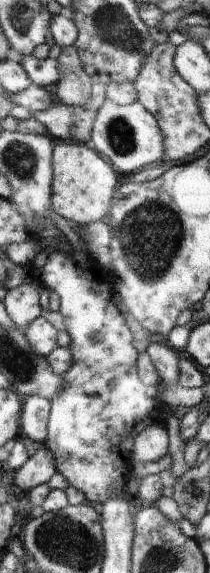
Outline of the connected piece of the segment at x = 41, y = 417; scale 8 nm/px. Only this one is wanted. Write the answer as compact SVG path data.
M30 395L23 402L24 413L21 436L28 443L44 444L47 436L50 402L38 395Z

